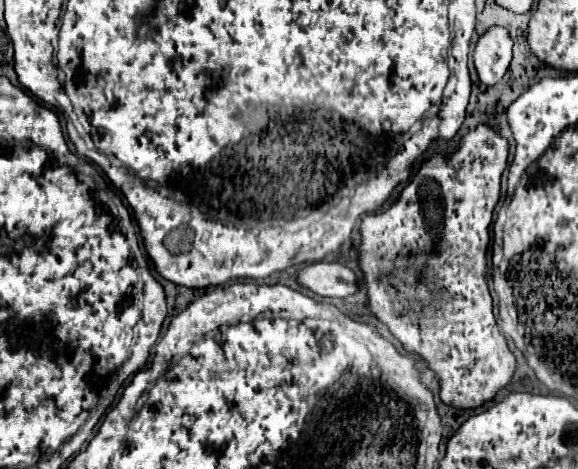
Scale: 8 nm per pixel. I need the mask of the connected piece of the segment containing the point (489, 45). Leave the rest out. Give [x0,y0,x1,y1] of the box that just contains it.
[473,26,511,86]

